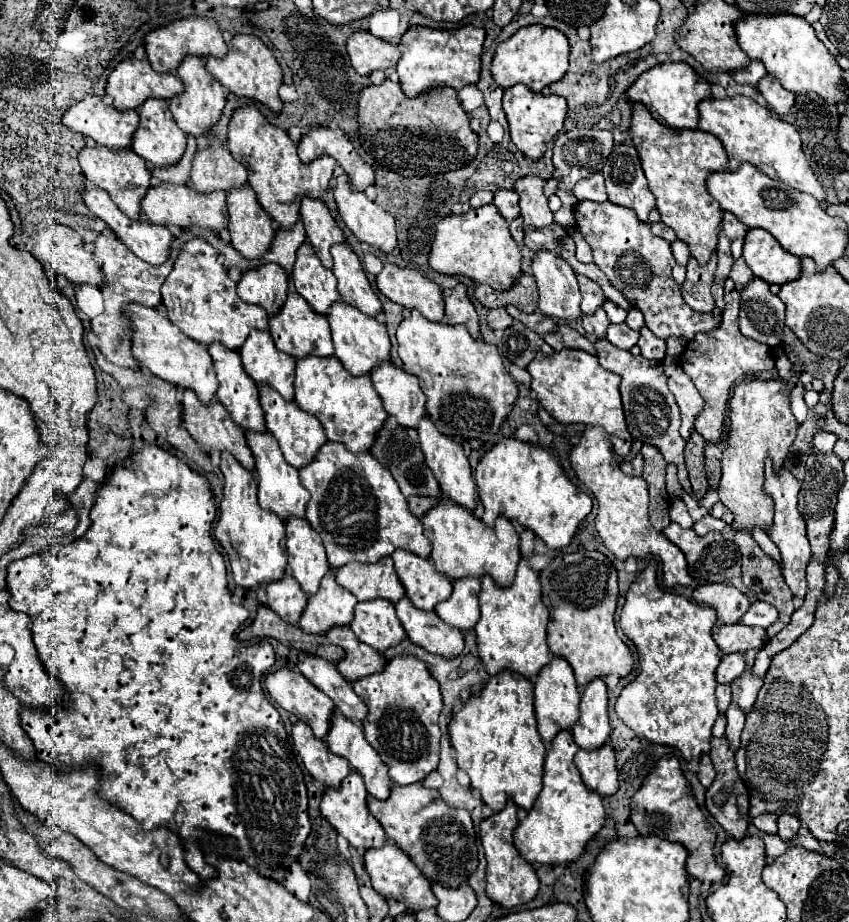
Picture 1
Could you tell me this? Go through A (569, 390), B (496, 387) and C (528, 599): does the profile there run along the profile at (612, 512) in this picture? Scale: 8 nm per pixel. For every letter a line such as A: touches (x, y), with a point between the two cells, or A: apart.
A: touches (605, 435)
B: apart
C: apart

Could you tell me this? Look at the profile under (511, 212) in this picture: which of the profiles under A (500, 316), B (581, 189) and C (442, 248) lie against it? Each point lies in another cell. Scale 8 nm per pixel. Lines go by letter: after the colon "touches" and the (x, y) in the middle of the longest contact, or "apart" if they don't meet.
A: apart
B: apart
C: touches (500, 212)

